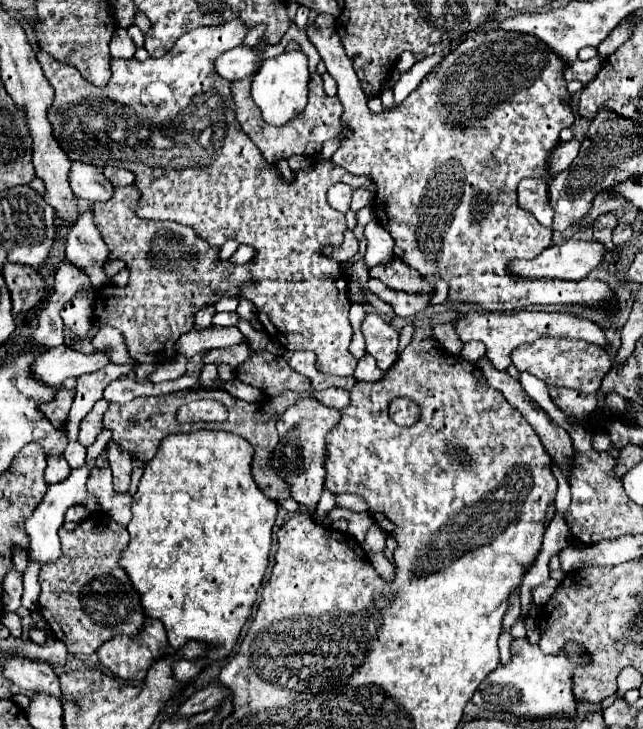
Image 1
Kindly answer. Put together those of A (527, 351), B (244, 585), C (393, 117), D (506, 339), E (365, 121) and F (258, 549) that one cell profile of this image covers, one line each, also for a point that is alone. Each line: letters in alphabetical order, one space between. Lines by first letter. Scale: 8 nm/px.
A
B F
C E
D

